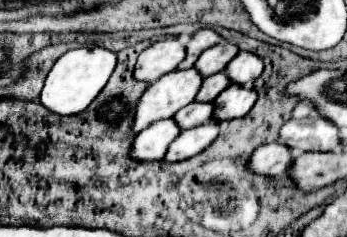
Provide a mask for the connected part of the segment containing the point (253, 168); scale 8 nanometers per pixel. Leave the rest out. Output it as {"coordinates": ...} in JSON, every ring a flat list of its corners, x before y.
{"coordinates":[[267,143,267,145,257,147,251,153,247,167,255,175,279,177,285,173,285,167,289,167,289,163,291,163,291,155,289,155,289,149,285,145]]}

